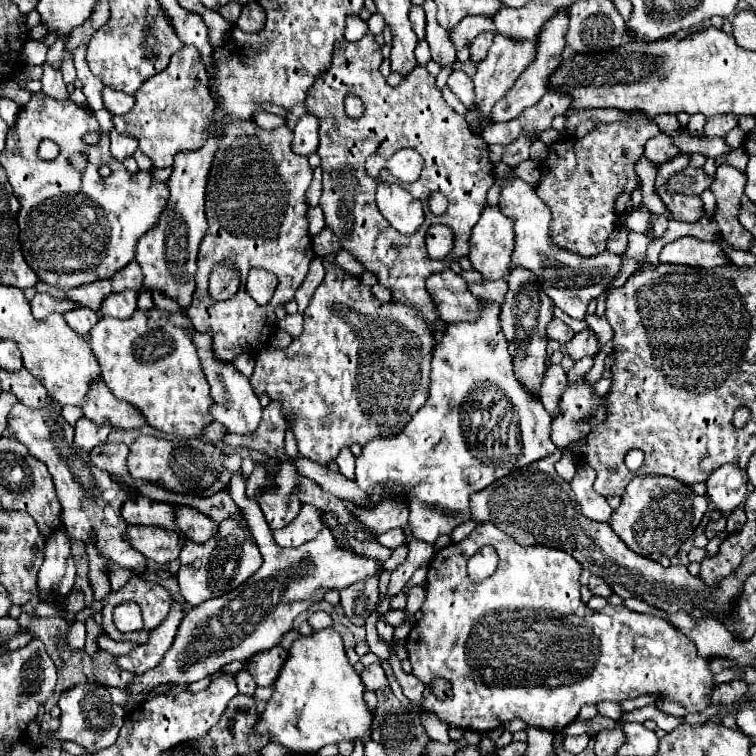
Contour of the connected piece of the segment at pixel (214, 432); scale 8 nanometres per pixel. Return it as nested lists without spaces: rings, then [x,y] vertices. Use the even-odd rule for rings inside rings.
[[[214,423],[214,425],[210,425],[210,429],[206,429],[206,441],[222,441],[222,437],[226,433],[228,431],[222,423]]]

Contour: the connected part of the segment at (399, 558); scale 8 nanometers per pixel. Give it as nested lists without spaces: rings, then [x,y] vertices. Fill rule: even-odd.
[[[402,545],[402,547],[394,549],[394,551],[392,551],[392,557],[384,563],[384,565],[386,565],[386,569],[392,569],[392,571],[394,571],[400,563],[404,563],[406,555],[408,555],[408,547],[406,547],[406,545]]]

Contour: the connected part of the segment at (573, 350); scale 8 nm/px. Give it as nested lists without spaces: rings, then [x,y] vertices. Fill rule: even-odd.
[[[584,329],[582,333],[578,333],[572,341],[566,343],[566,351],[570,353],[570,357],[574,361],[582,359],[582,357],[596,357],[600,353],[600,343],[598,337],[592,329]]]

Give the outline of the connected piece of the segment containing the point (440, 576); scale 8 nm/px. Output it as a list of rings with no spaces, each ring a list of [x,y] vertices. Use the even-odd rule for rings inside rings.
[[[482,523],[464,541],[438,549],[428,569],[422,619],[406,639],[412,673],[426,685],[424,709],[436,713],[440,721],[466,731],[486,733],[510,719],[522,719],[530,727],[560,733],[578,717],[580,707],[586,703],[622,703],[644,693],[656,693],[680,701],[688,713],[698,713],[710,703],[726,707],[748,693],[748,685],[742,681],[714,687],[710,659],[699,657],[694,643],[680,629],[674,629],[672,623],[652,615],[632,613],[624,605],[590,613],[581,600],[580,571],[578,561],[566,551],[542,545],[522,547],[494,523]],[[484,545],[492,545],[502,555],[502,565],[484,583],[472,583],[466,573],[466,561]],[[434,679],[446,679],[452,685],[450,701],[440,701],[428,689]]]

